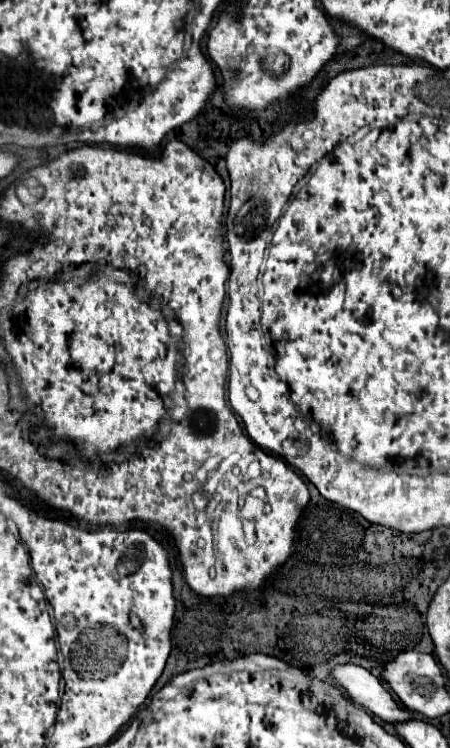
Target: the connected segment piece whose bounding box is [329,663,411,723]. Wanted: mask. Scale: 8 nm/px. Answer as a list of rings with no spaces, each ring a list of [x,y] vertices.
[[[337,665],[331,669],[329,679],[337,683],[353,703],[365,707],[369,713],[373,713],[385,723],[411,719],[411,715],[405,709],[399,709],[397,701],[381,685],[381,681],[359,665]]]

